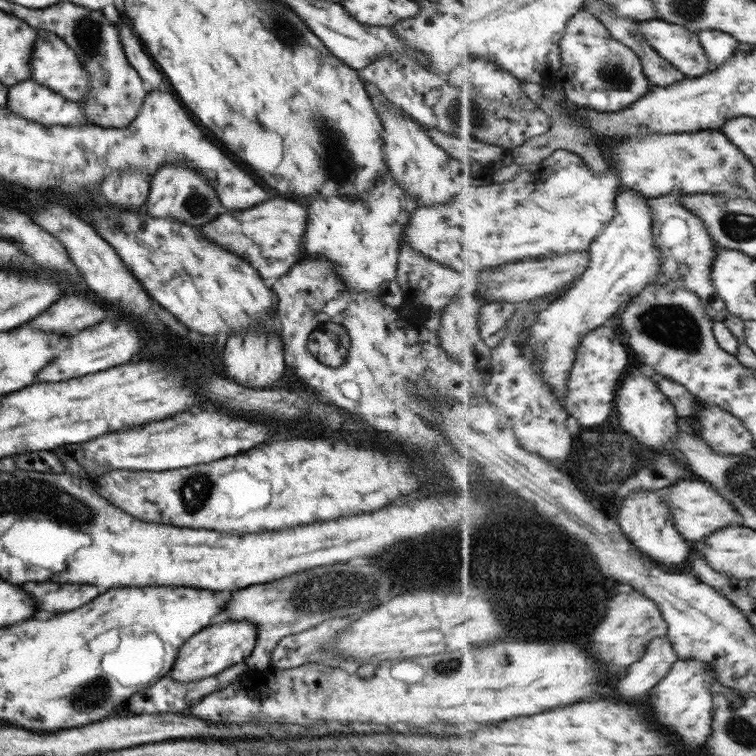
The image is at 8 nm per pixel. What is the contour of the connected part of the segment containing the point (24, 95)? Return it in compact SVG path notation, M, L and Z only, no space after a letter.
M33 80L8 87L6 107L17 116L43 126L83 126L90 122L82 116L76 101L65 100L63 96L39 86Z

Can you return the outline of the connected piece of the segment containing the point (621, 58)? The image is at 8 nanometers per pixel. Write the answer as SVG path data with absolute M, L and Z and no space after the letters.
M586 9L568 23L568 30L560 42L560 51L564 92L570 104L616 113L636 103L653 87L644 73L641 57L630 46L613 38L604 23Z

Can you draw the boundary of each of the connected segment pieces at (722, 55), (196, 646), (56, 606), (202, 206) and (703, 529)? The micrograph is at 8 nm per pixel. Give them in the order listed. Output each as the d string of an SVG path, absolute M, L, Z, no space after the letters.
M701 30L698 35L709 62L715 69L724 66L736 54L741 43L727 31Z
M216 620L211 625L200 629L177 649L175 662L169 672L170 677L177 682L193 682L203 677L210 677L228 666L241 663L253 650L255 644L256 626L244 620Z
M23 582L21 588L31 596L37 610L47 612L69 612L75 610L89 600L93 600L99 592L95 586L85 584L51 584L51 582Z
M165 164L149 178L145 212L155 218L181 218L179 222L189 226L203 226L219 214L219 202L215 191L184 164Z
M683 480L671 488L667 488L664 493L664 500L667 501L671 514L674 518L674 524L677 530L687 540L703 540L707 536L717 532L719 528L739 524L741 516L739 512L727 502L712 484L705 482L693 482L693 480Z

